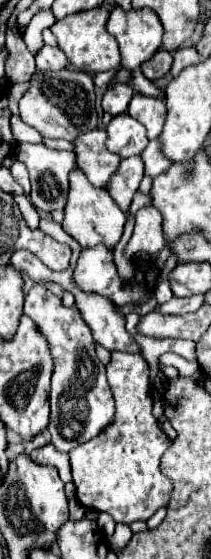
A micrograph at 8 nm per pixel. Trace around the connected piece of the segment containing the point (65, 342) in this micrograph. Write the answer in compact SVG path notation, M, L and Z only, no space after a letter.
M35 284L25 296L25 314L39 324L43 336L51 344L55 370L51 378L51 444L61 452L69 452L91 440L113 422L115 400L107 384L105 366L95 356L95 340L87 322L77 308L65 308L61 300L43 284Z

